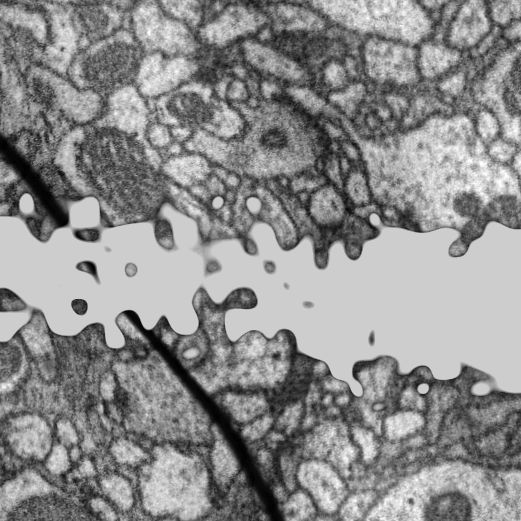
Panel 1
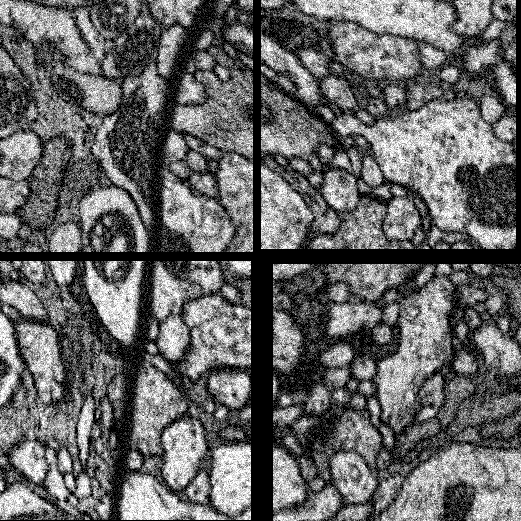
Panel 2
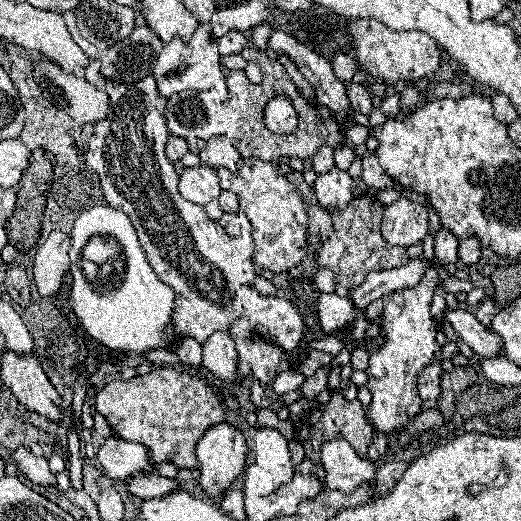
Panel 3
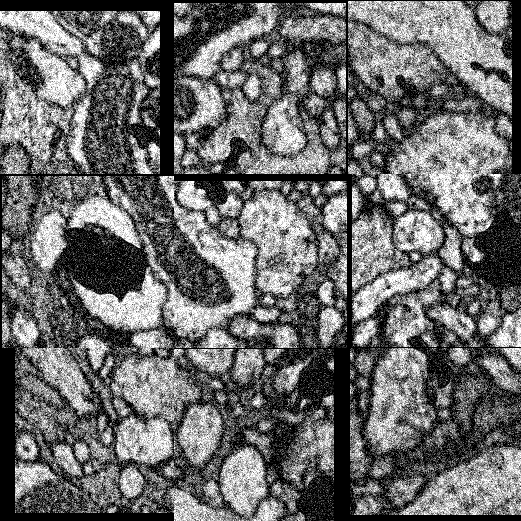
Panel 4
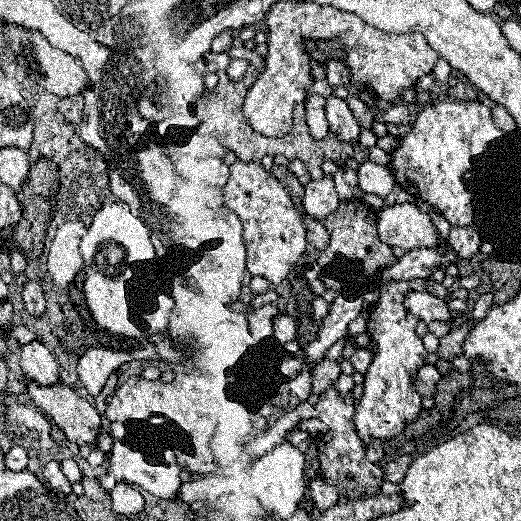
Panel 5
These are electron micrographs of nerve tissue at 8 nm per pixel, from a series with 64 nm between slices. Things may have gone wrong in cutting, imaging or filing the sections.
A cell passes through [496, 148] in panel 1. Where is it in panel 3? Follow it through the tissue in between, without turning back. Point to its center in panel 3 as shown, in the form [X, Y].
[517, 131]

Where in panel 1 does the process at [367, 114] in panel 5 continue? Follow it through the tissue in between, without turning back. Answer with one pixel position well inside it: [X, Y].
[348, 101]

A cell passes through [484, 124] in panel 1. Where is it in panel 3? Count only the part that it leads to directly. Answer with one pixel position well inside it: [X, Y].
[505, 113]

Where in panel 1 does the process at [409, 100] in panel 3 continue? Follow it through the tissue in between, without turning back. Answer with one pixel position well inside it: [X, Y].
[399, 104]

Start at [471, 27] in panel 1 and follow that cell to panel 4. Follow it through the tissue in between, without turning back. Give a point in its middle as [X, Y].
[494, 13]

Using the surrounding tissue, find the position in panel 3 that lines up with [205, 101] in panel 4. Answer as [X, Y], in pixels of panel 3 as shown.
[208, 111]

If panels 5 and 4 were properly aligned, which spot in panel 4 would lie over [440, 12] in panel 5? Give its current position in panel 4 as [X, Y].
[453, 29]

